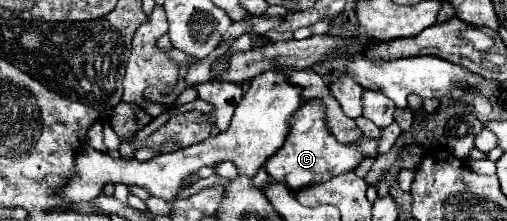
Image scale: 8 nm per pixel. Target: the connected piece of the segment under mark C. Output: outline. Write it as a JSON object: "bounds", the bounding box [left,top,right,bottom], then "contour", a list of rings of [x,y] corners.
{"bounds":[265,100,377,190],"contour":[[[309,100],[291,118],[291,130],[285,138],[285,144],[279,148],[279,152],[275,152],[275,156],[271,156],[265,162],[265,170],[275,182],[283,182],[291,190],[299,190],[311,186],[313,182],[315,184],[327,182],[333,176],[353,170],[365,158],[375,158],[375,156],[377,156],[377,140],[359,138],[355,144],[339,144],[335,136],[331,136],[325,124],[323,104],[319,104],[319,100]]]}

